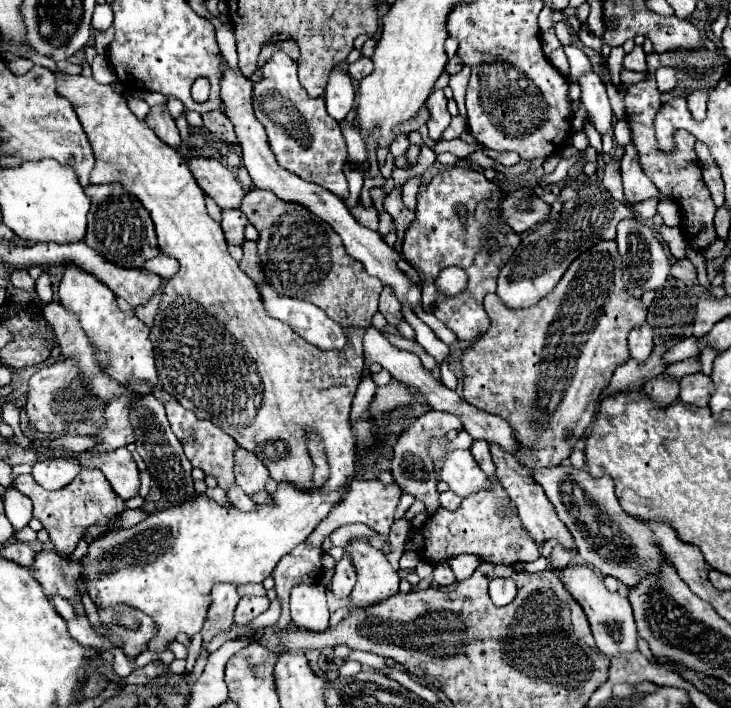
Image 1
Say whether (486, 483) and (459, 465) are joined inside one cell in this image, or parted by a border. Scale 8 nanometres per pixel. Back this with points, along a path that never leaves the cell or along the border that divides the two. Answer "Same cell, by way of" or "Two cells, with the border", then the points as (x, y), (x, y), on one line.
Same cell, by way of (474, 474)

